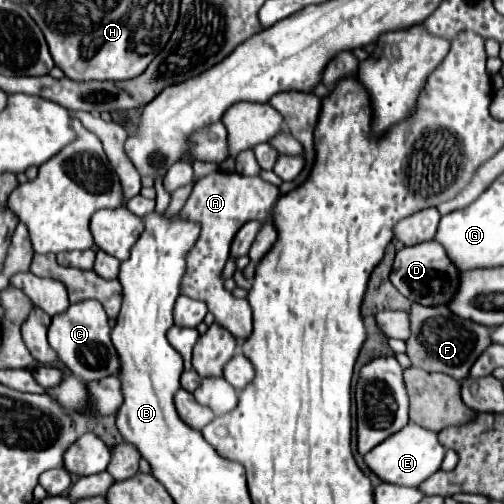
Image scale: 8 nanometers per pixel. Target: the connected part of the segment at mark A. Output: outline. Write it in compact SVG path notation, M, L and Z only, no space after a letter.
M212 172L196 180L190 198L180 210L180 218L200 224L200 236L192 246L192 250L186 254L186 272L180 284L180 292L190 298L206 302L216 322L228 328L236 338L246 340L250 336L252 310L248 300L238 300L224 288L224 280L220 274L228 260L234 234L250 220L266 222L278 196L280 196L278 186L264 182L258 176L242 176L238 172Z

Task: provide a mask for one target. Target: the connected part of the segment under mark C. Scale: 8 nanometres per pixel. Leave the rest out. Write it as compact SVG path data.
M82 300L70 304L70 308L52 316L52 324L48 328L48 342L56 350L58 358L72 370L72 374L84 382L100 380L118 374L120 370L116 350L110 342L108 316L98 300Z

